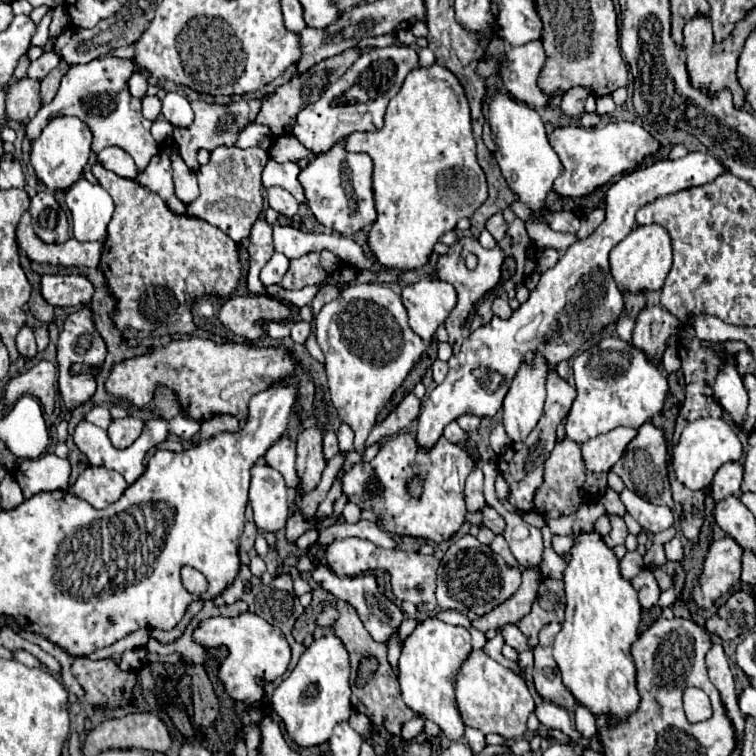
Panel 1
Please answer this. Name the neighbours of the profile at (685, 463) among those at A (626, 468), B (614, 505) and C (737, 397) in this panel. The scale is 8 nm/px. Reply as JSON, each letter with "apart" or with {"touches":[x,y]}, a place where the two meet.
{"A":{"touches":[668,452]},"B":"apart","C":{"touches":[730,421]}}

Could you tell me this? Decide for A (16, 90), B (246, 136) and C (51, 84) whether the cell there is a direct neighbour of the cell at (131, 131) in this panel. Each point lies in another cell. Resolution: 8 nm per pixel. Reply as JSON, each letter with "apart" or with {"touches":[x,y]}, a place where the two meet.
{"A":{"touches":[33,116]},"B":"apart","C":{"touches":[58,87]}}

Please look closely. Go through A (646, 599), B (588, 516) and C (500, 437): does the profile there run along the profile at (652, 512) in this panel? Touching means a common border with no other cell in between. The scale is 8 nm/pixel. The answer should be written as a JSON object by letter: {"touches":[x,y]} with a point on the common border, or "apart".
{"A":"apart","B":"apart","C":"apart"}

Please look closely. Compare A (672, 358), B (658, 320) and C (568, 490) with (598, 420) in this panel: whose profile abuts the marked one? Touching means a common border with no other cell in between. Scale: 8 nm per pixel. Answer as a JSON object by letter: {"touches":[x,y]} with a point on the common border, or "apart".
{"A":{"touches":[663,366]},"B":{"touches":[644,353]},"C":{"touches":[572,440]}}

